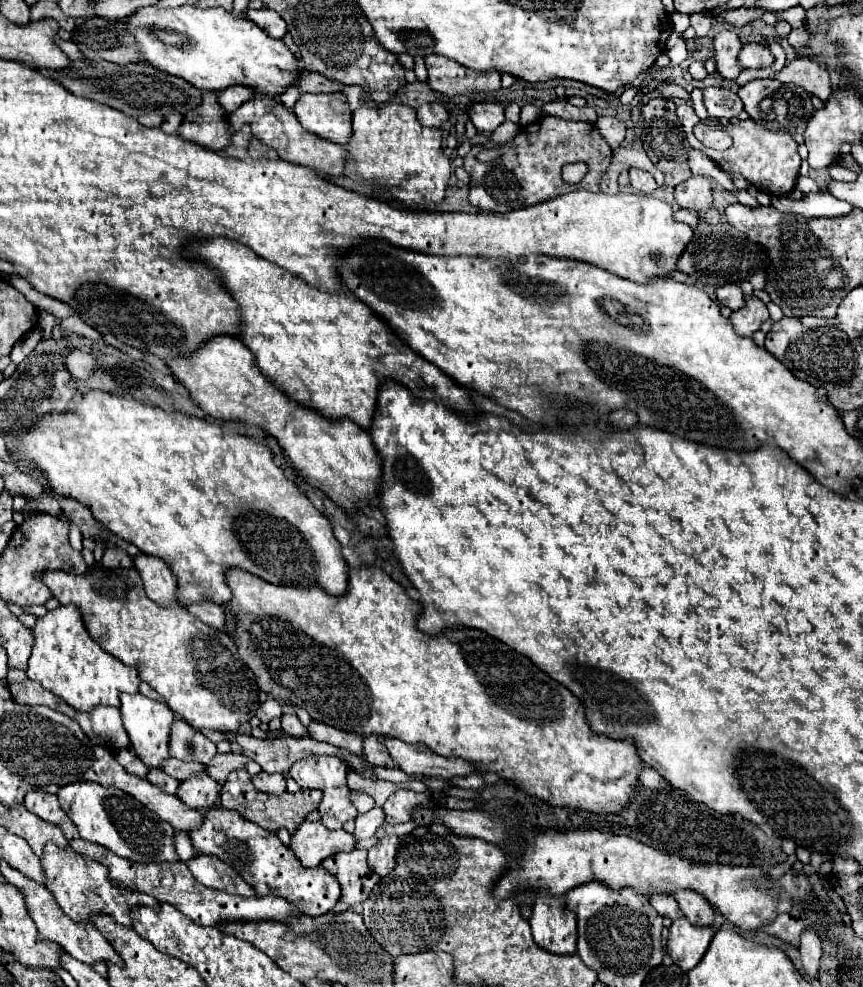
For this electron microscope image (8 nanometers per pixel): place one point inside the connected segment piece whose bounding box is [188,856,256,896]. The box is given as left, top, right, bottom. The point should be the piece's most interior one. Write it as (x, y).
(208, 870)

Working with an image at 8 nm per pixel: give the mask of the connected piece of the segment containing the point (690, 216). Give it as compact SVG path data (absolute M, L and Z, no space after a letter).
M686 208L676 210L676 212L674 212L674 216L676 216L676 220L680 220L680 222L688 224L690 228L696 228L696 226L698 226L698 220L700 220L698 212L692 212L692 210L686 210Z

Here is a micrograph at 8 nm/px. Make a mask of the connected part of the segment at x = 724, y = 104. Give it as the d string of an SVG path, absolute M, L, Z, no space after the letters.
M708 86L702 92L704 92L704 106L710 118L732 120L742 112L742 100L738 98L736 92L728 88L714 88L714 86Z

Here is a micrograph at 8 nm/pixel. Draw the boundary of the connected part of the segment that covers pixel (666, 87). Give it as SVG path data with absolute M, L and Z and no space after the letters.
M662 82L658 86L659 92L664 98L680 98L684 100L690 99L690 93L678 84L670 82Z

